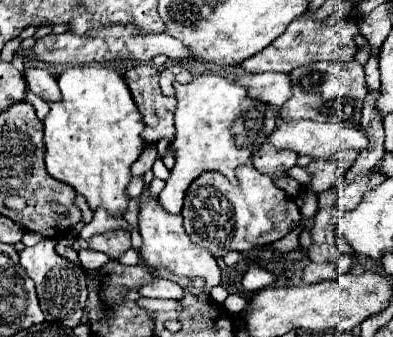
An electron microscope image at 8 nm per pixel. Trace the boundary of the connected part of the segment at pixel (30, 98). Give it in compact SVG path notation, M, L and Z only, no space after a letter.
M30 91L27 94L26 102L34 106L36 115L41 121L44 120L44 118L50 111L49 104L47 102L44 102L44 100L42 100L40 97L36 96Z

